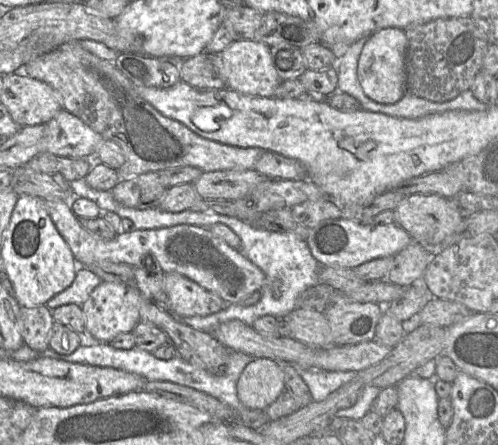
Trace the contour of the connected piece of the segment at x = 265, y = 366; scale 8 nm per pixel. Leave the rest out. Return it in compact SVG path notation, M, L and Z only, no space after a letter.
M257 358L250 362L237 382L240 402L252 410L265 410L285 391L285 373L280 362Z

